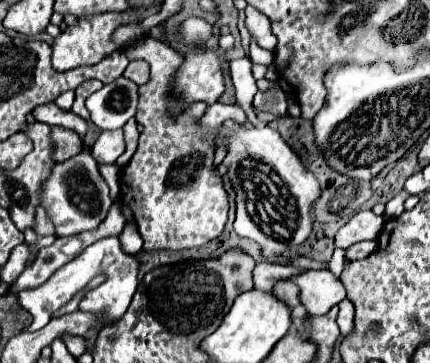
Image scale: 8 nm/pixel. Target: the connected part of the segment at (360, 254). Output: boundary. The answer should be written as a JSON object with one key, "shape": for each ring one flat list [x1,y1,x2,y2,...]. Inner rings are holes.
{"shape":[[356,242,346,250,346,258,360,260,360,258,366,258,368,254,372,254,374,250,376,250,376,242]]}

